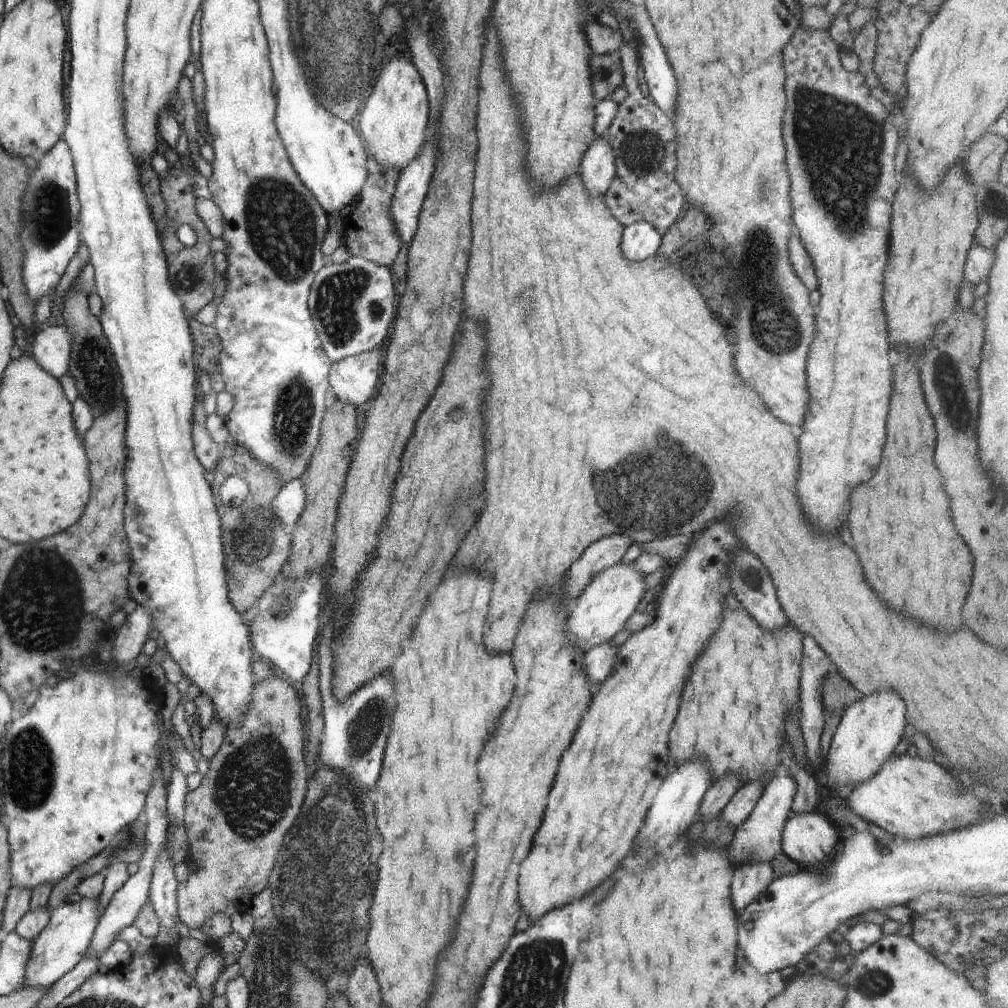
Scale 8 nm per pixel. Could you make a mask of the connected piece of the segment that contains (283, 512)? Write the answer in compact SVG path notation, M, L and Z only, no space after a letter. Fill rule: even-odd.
M301 479L290 480L279 490L274 502L272 512L287 529L296 526L306 506L306 493Z

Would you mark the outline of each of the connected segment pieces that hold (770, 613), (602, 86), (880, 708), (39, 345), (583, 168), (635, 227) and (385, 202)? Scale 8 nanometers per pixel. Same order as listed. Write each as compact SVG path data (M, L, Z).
M750 551L742 552L742 556L738 556L732 562L730 588L738 601L741 602L741 606L748 612L748 616L752 616L752 620L756 620L756 624L760 624L764 630L776 632L791 623L778 602L776 589L772 577L768 574L768 569Z
M619 51L607 55L592 54L588 66L594 98L597 101L608 98L616 88L623 86L624 72Z
M892 690L863 696L849 706L840 718L840 724L832 736L823 766L832 793L850 792L856 784L864 784L880 772L880 768L894 756L894 748L904 736L906 704Z
M52 325L40 330L32 344L32 352L40 368L59 380L70 368L72 334L65 325Z
M597 136L590 143L582 157L579 173L590 198L605 196L616 176L614 153L607 138Z
M639 220L630 226L623 227L621 240L622 254L632 262L640 262L657 254L662 236L648 222Z
M370 154L366 157L366 170L368 176L360 190L360 196L357 196L356 202L351 204L352 214L342 219L344 228L342 228L341 239L344 241L344 247L348 248L352 255L390 269L403 243L390 214L390 206L401 170L382 168Z

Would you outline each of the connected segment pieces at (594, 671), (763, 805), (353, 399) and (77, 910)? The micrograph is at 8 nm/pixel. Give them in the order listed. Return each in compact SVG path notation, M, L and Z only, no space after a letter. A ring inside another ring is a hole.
M604 643L583 653L582 670L586 672L584 674L588 678L586 682L592 686L593 691L612 674L616 652L618 652L618 647Z
M783 771L770 780L750 816L736 827L735 840L732 840L732 844L726 848L732 866L764 864L774 860L774 856L781 851L782 831L792 814L794 796L796 796L796 779L792 774Z
M374 348L370 352L361 352L356 356L352 355L331 363L328 376L330 397L336 397L340 402L352 404L355 407L364 404L366 400L370 400L380 384L380 365L383 364L380 351L381 349Z
M83 898L80 902L67 903L51 910L46 928L33 940L31 960L27 965L27 982L23 985L28 988L50 988L58 983L74 967L82 962L87 955L88 947L94 938L96 927L102 910L98 900Z

